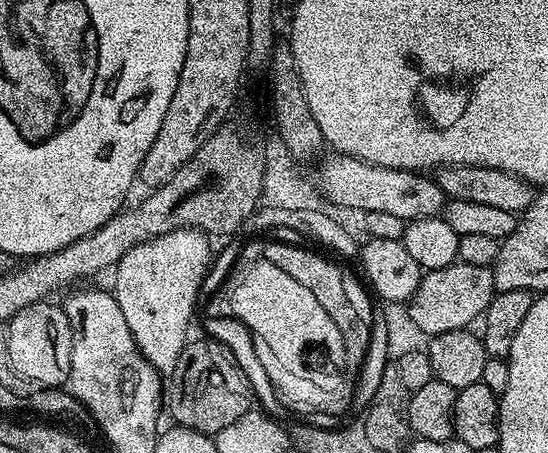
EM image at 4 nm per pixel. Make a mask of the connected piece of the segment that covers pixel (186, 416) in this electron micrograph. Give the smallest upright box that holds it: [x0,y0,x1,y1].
[166,338,254,437]

